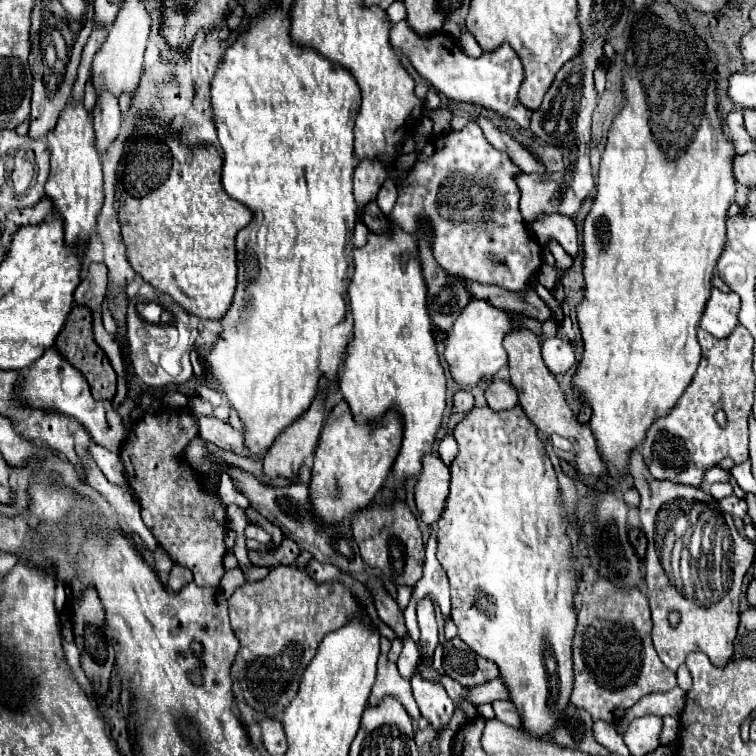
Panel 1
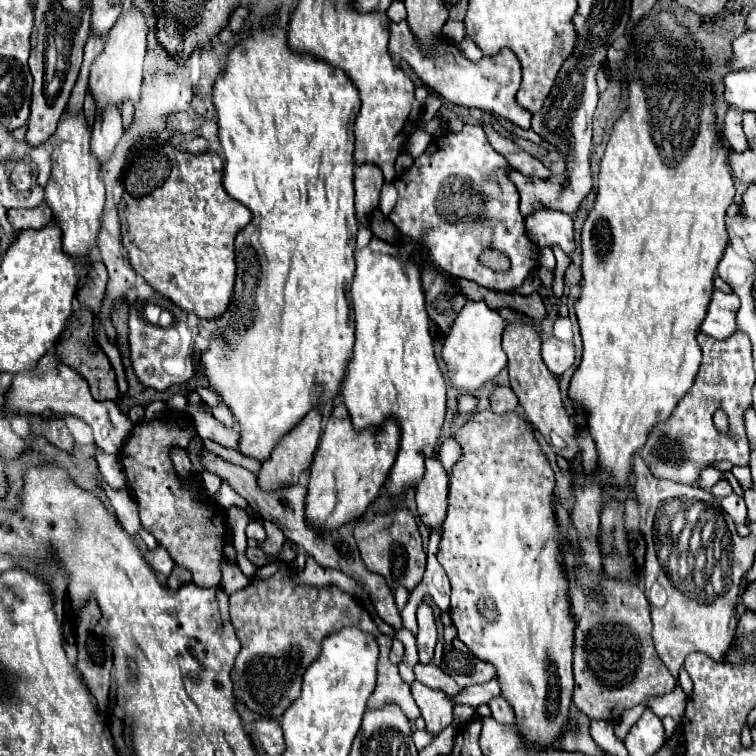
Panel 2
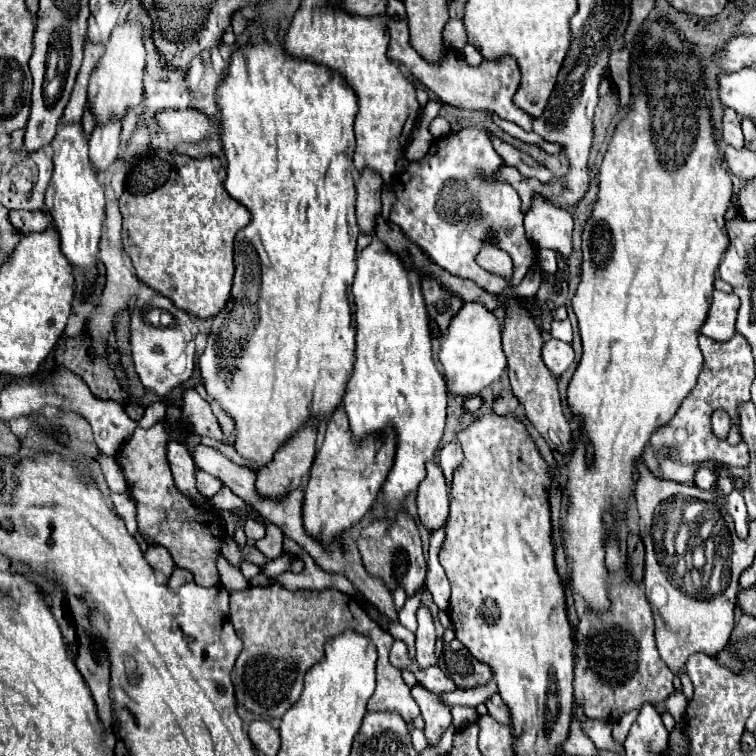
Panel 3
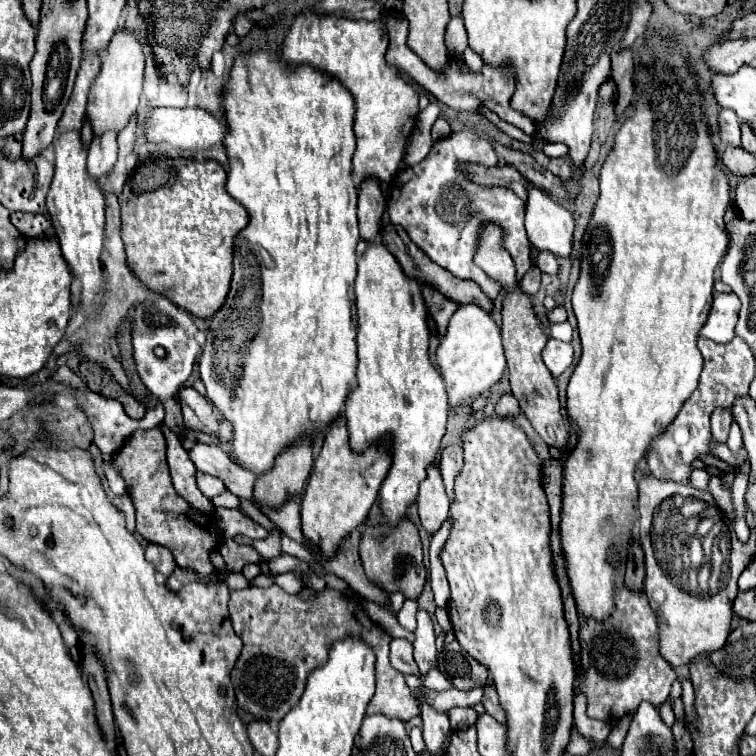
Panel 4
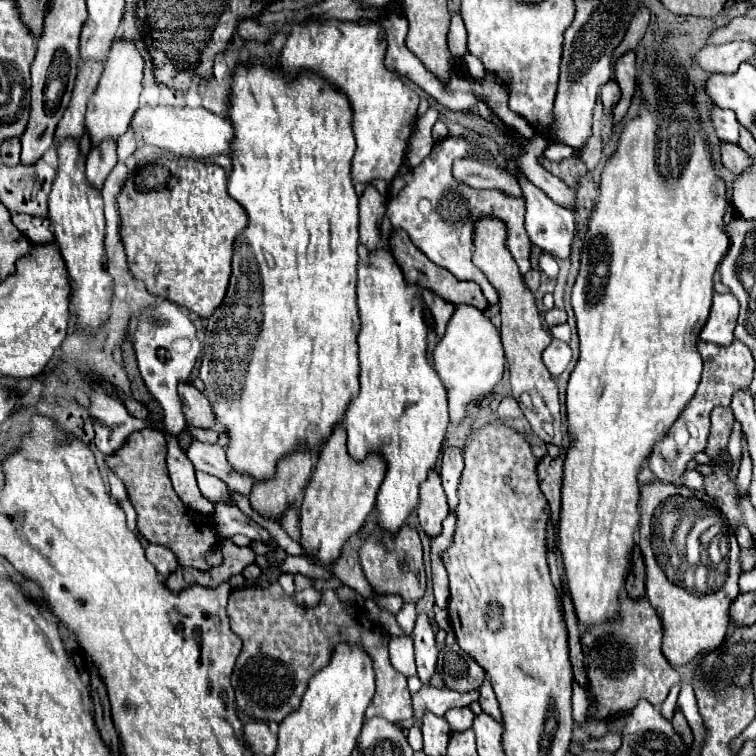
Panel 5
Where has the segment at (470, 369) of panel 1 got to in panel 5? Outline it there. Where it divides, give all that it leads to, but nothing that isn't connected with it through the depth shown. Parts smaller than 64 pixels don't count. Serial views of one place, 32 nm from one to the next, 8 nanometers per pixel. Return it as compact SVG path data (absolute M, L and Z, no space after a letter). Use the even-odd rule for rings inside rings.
M456 306L444 338L432 352L434 370L446 386L448 406L450 406L450 422L460 424L468 416L468 406L478 404L486 394L494 390L504 372L504 350L500 342L500 334L494 324L474 306Z

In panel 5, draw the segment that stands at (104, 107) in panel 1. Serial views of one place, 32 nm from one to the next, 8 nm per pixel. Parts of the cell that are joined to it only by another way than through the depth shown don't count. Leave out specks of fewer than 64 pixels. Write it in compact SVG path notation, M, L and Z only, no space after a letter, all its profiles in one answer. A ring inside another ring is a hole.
M100 144L98 148L90 150L86 160L86 182L94 190L102 190L106 178L110 176L112 168L116 166L116 144Z

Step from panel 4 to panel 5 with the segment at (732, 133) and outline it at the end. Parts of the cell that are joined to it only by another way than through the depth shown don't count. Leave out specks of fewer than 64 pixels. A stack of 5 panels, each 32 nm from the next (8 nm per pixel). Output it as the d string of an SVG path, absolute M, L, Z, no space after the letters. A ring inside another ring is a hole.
M712 106L710 108L710 122L712 122L714 132L716 132L716 136L720 140L726 140L726 142L732 142L732 144L738 142L740 124L738 124L738 120L736 120L732 110L724 110L724 108Z

